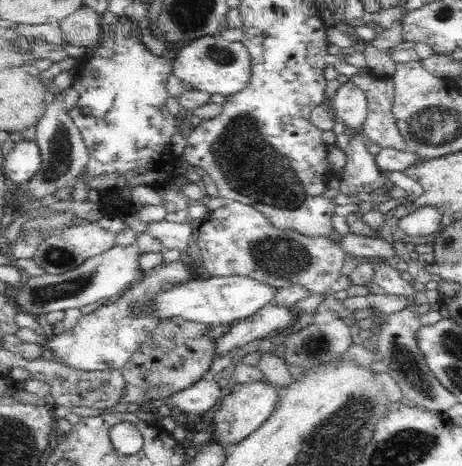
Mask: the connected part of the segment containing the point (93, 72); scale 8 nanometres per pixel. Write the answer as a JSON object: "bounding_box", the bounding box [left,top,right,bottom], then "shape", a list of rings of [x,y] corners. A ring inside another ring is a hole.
{"bounding_box":[70,16,179,191],"shape":[[[122,16],[117,26],[102,26],[104,42],[95,51],[92,51],[92,48],[97,46],[95,42],[88,49],[90,58],[85,57],[84,61],[79,64],[78,78],[72,86],[79,94],[79,101],[75,106],[78,111],[70,111],[70,118],[78,126],[88,148],[87,168],[90,176],[120,175],[126,178],[126,186],[148,185],[165,191],[169,183],[176,177],[178,166],[178,158],[170,148],[170,139],[176,133],[177,124],[167,107],[169,94],[165,89],[165,81],[173,70],[173,61],[179,47],[165,44],[160,50],[167,54],[166,57],[156,57],[154,52],[148,51],[142,39],[138,39],[137,29],[128,20],[126,16]],[[84,108],[88,109],[87,115],[80,112]]]}

